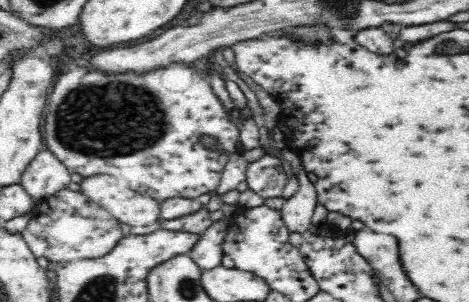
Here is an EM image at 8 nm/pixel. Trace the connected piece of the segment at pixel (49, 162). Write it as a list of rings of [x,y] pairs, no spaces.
[[[47,148],[43,149],[31,161],[30,168],[22,176],[20,184],[36,204],[55,193],[67,189],[71,180],[71,171]]]

